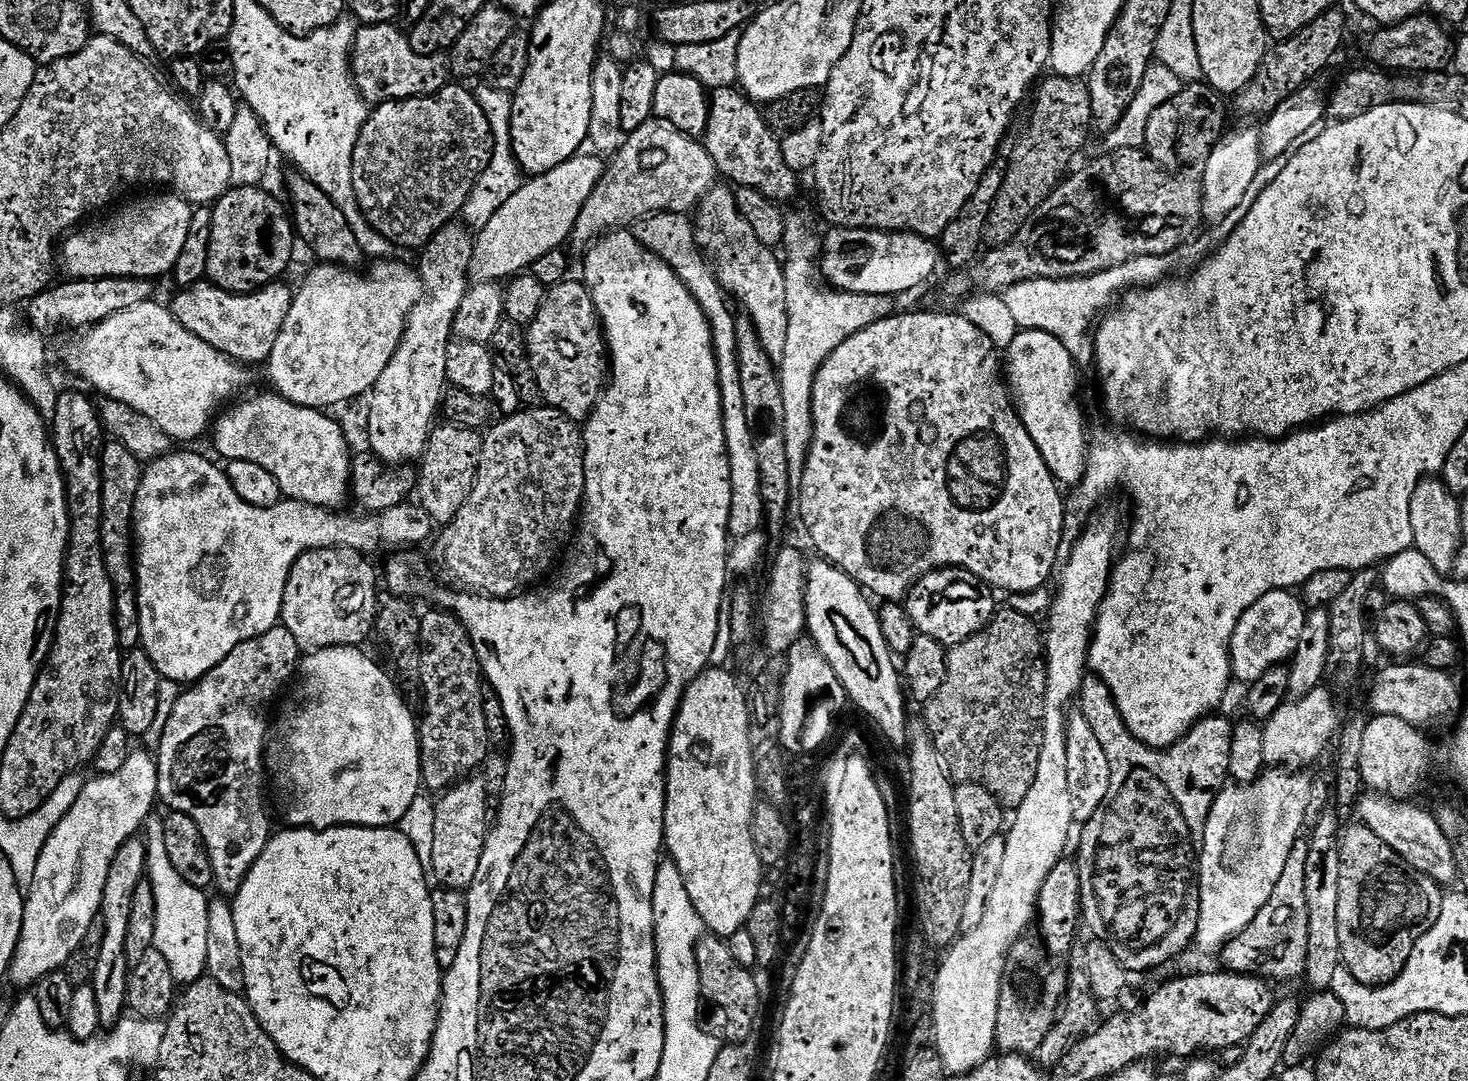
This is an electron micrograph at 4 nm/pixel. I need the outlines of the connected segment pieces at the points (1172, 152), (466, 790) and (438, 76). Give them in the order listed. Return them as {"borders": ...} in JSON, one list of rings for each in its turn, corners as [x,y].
{"borders":[[[[1206,82],[1185,83],[1181,92],[1158,106],[1149,119],[1144,144],[1148,155],[1158,166],[1181,178],[1203,177],[1214,146],[1226,135],[1224,119],[1228,112],[1224,109],[1224,100],[1225,97]]],[[[469,778],[467,780],[460,781],[459,784],[452,785],[451,788],[447,789],[447,791],[445,791],[443,795],[441,795],[439,799],[437,799],[441,800],[437,802],[436,809],[434,809],[432,812],[432,868],[430,864],[430,876],[433,881],[435,881],[434,879],[436,879],[437,881],[435,883],[442,888],[458,888],[461,890],[467,890],[472,887],[474,878],[478,874],[478,862],[480,861],[480,859],[482,858],[482,854],[484,853],[484,842],[490,831],[490,812],[488,816],[488,792],[486,789],[484,789],[483,782],[476,779],[477,778]]],[[[395,23],[369,24],[356,33],[350,57],[352,79],[360,97],[369,105],[388,100],[409,100],[415,96],[433,96],[450,83],[450,64],[443,55],[423,56],[411,49],[409,37]]]]}

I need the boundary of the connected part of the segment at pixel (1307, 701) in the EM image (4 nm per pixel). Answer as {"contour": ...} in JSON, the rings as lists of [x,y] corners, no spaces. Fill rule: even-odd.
{"contour":[[[1323,687],[1310,690],[1310,694],[1299,698],[1289,699],[1281,704],[1280,708],[1263,725],[1265,742],[1265,765],[1268,766],[1304,766],[1300,764],[1312,764],[1330,745],[1337,739],[1342,728],[1342,715],[1340,708],[1331,691],[1324,692]]]}

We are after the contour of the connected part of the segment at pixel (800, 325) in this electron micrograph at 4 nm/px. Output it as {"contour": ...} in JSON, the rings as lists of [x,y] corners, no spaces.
{"contour":[[[788,212],[785,215],[782,240],[783,277],[786,278],[787,334],[783,358],[778,362],[782,402],[785,403],[786,458],[790,477],[790,490],[798,494],[802,488],[805,462],[813,438],[812,386],[816,371],[822,363],[815,348],[824,348],[828,355],[838,348],[846,338],[860,333],[868,325],[884,320],[896,311],[897,299],[890,295],[854,294],[821,290],[819,258],[822,242],[812,230],[806,215]]]}

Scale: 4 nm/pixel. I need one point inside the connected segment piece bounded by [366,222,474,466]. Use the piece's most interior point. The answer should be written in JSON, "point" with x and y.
{"point":[408,395]}

